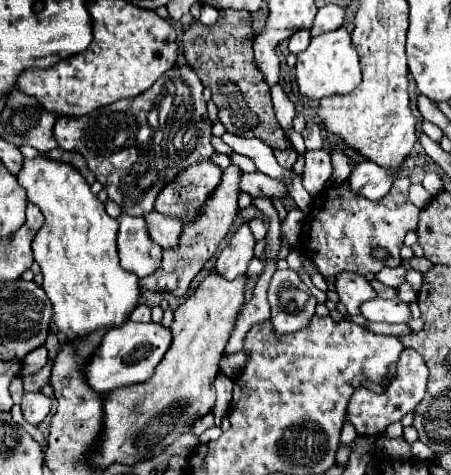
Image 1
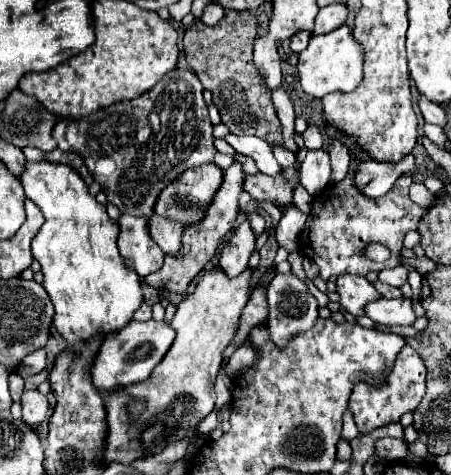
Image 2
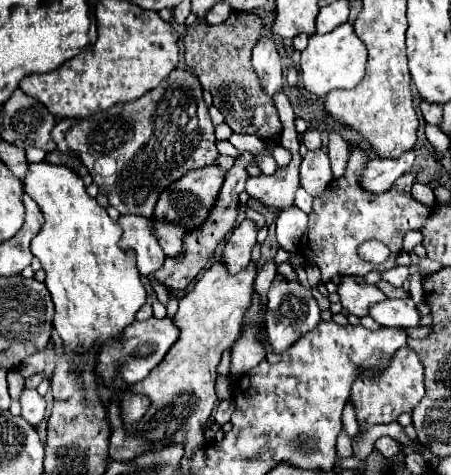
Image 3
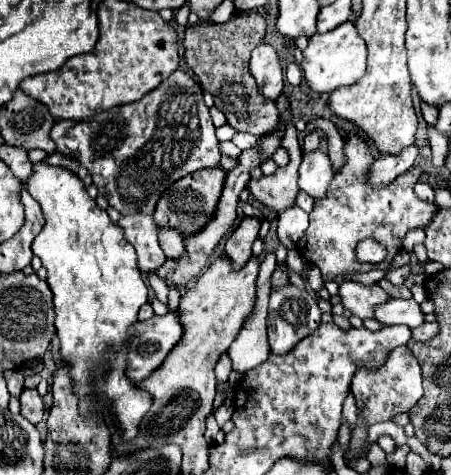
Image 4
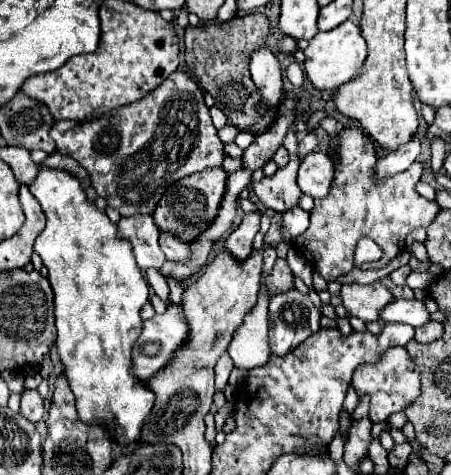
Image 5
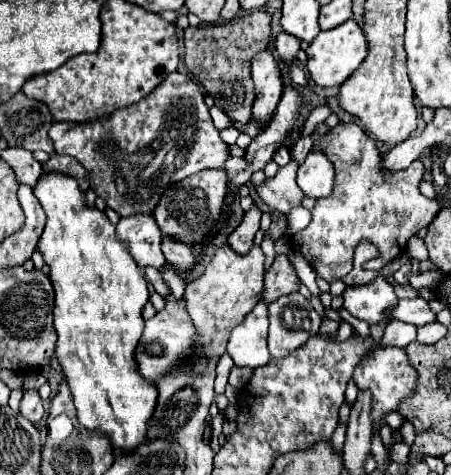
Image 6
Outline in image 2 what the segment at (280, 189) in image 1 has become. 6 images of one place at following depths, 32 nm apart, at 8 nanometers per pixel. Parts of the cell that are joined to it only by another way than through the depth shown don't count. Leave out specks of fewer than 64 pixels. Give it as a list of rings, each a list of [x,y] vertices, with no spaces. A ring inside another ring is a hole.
[[[294,166],[286,168],[278,176],[266,176],[262,172],[258,174],[246,174],[244,176],[244,190],[254,198],[254,200],[268,200],[276,202],[282,206],[288,206],[292,202],[292,190],[298,178],[298,170]]]

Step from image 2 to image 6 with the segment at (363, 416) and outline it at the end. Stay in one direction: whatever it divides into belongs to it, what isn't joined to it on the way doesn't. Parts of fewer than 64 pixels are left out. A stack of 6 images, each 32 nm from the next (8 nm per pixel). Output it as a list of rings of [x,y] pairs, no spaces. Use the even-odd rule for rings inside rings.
[[[378,348],[372,352],[364,364],[358,364],[354,370],[354,382],[358,390],[368,390],[372,394],[372,420],[380,422],[386,414],[396,412],[400,404],[416,392],[416,370],[412,368],[404,348]]]

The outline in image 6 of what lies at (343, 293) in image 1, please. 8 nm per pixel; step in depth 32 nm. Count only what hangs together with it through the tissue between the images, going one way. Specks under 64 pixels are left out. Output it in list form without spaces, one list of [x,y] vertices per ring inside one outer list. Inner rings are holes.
[[[378,276],[372,284],[366,286],[348,286],[342,298],[344,298],[344,308],[352,316],[368,324],[388,322],[384,312],[386,308],[392,308],[392,304],[396,304],[398,300],[392,286],[382,276]]]

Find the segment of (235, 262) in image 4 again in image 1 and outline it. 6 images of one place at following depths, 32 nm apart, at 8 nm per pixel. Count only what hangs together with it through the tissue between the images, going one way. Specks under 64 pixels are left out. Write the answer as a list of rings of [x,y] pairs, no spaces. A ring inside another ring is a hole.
[[[242,224],[236,230],[236,234],[232,236],[226,250],[220,252],[212,272],[224,276],[226,280],[234,280],[238,276],[244,276],[244,272],[248,270],[248,264],[254,256],[254,246],[256,246],[256,240],[254,240],[248,224]]]

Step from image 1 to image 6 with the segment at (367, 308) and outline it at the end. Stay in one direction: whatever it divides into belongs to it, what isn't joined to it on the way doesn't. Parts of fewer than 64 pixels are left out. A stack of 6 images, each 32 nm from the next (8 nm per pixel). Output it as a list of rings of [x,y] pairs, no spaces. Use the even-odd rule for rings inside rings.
[[[424,298],[414,300],[398,300],[396,306],[388,308],[386,312],[388,320],[400,320],[414,326],[424,326],[428,322],[434,322],[434,312],[428,308],[428,302]]]

